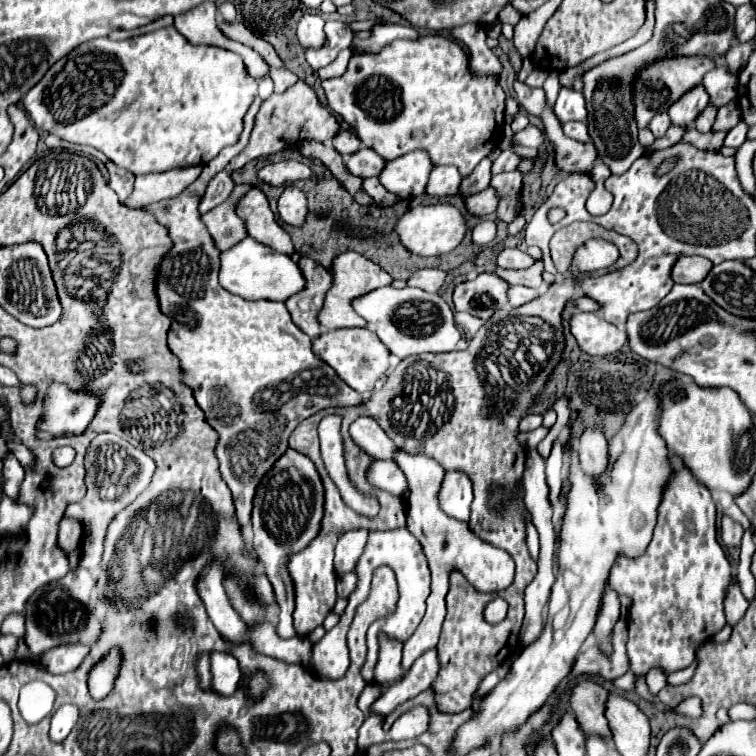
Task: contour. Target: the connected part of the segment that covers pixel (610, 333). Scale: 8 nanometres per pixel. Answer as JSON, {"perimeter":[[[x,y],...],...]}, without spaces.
{"perimeter":[[[574,314],[570,320],[570,330],[580,348],[590,356],[610,356],[614,352],[620,352],[628,342],[628,334],[624,330],[606,322],[598,314]]]}

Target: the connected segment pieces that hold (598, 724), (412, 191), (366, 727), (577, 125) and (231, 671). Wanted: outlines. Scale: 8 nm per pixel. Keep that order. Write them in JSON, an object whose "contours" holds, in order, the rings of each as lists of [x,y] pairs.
{"contours":[[[[580,682],[578,686],[574,686],[570,706],[586,736],[602,736],[606,740],[612,738],[608,720],[604,718],[606,700],[608,690],[604,690],[596,682]]],[[[414,150],[392,162],[386,162],[386,168],[380,174],[380,182],[386,190],[402,198],[414,198],[424,194],[432,168],[434,166],[428,152]]],[[[368,714],[362,728],[360,728],[360,736],[358,736],[358,748],[366,750],[372,744],[380,744],[388,740],[388,734],[382,730],[384,724],[384,716],[382,714]]],[[[566,122],[564,124],[564,134],[572,140],[578,140],[578,142],[588,142],[590,140],[586,122]]],[[[214,652],[210,662],[212,662],[212,686],[214,686],[214,690],[220,694],[232,694],[232,690],[238,688],[238,680],[242,676],[236,658],[230,654]]]]}

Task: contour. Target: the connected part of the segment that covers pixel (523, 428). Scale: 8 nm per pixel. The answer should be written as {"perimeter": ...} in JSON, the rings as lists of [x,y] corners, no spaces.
{"perimeter":[[[530,414],[530,416],[526,416],[526,418],[520,422],[520,432],[532,432],[532,430],[536,430],[538,426],[542,426],[542,416]]]}

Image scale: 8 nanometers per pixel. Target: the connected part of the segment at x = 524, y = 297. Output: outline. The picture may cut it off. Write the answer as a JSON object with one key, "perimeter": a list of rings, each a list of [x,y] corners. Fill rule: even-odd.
{"perimeter":[[[512,286],[512,290],[508,290],[510,306],[524,306],[532,298],[538,298],[540,294],[542,294],[540,290],[532,290],[532,288],[524,288],[524,286]]]}

